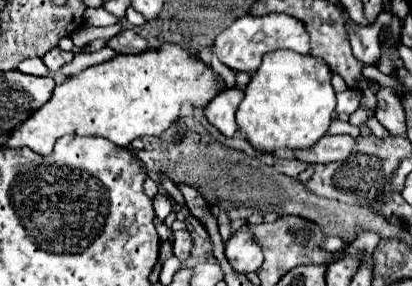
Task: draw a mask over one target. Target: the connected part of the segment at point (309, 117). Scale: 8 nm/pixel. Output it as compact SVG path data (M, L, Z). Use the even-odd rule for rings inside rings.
M284 49L264 55L262 65L252 75L252 81L244 91L246 97L236 111L236 123L240 131L260 151L270 151L278 147L284 147L284 149L312 147L322 135L326 135L332 121L332 113L336 109L336 93L332 89L330 79L332 79L332 71L324 59L318 59L312 55L300 55Z

